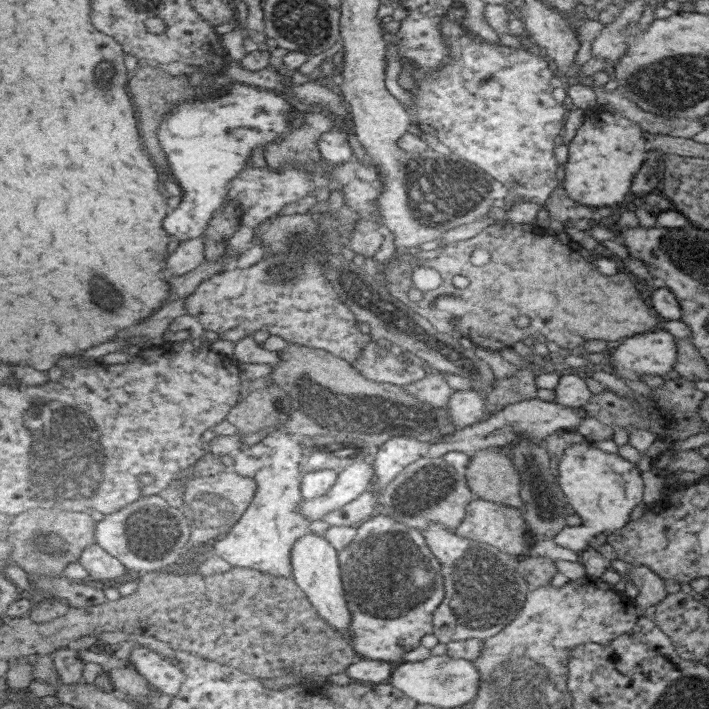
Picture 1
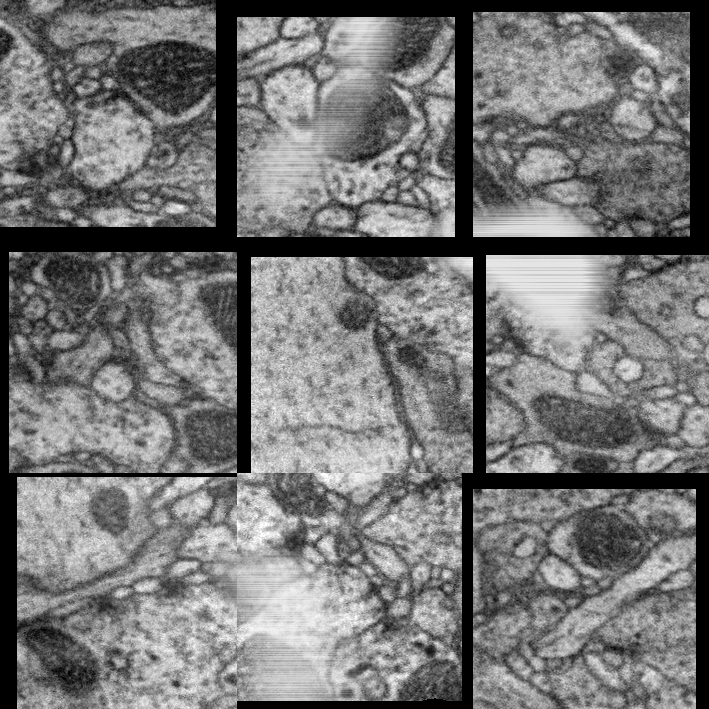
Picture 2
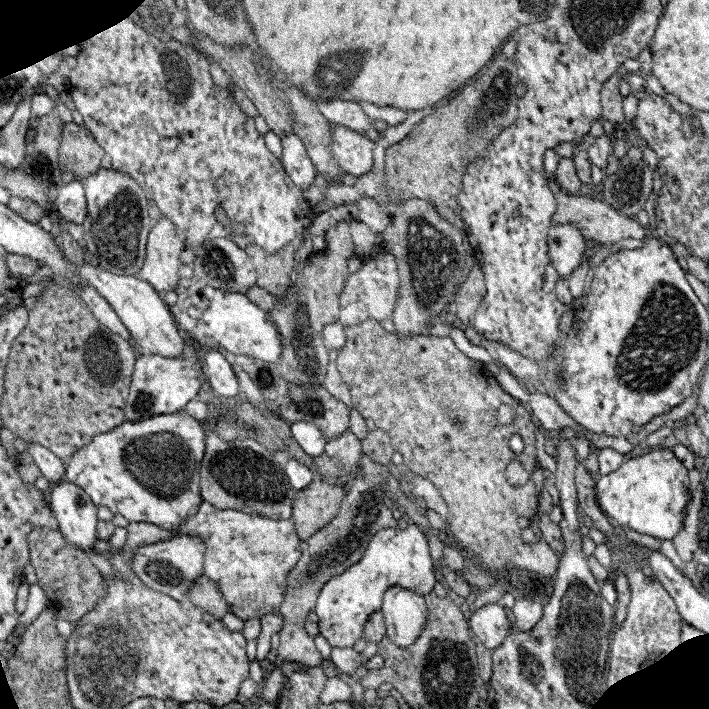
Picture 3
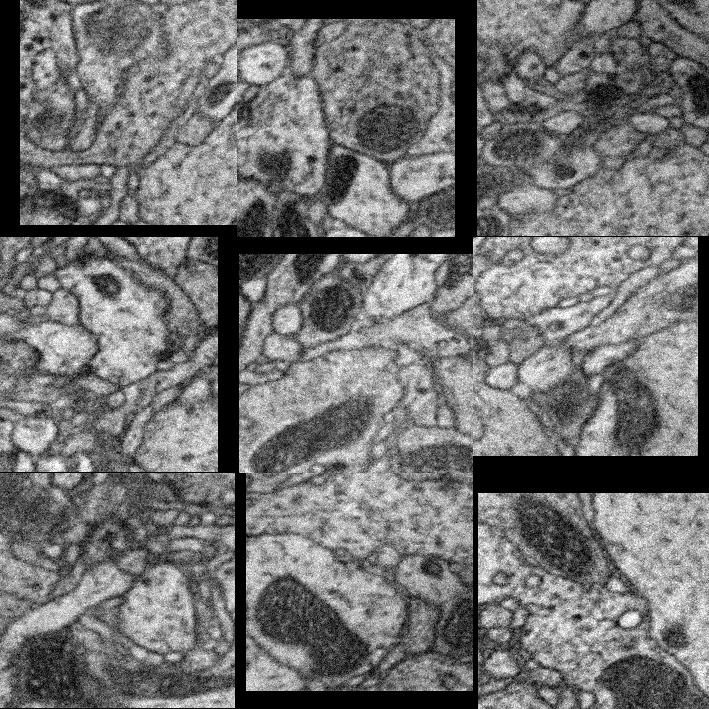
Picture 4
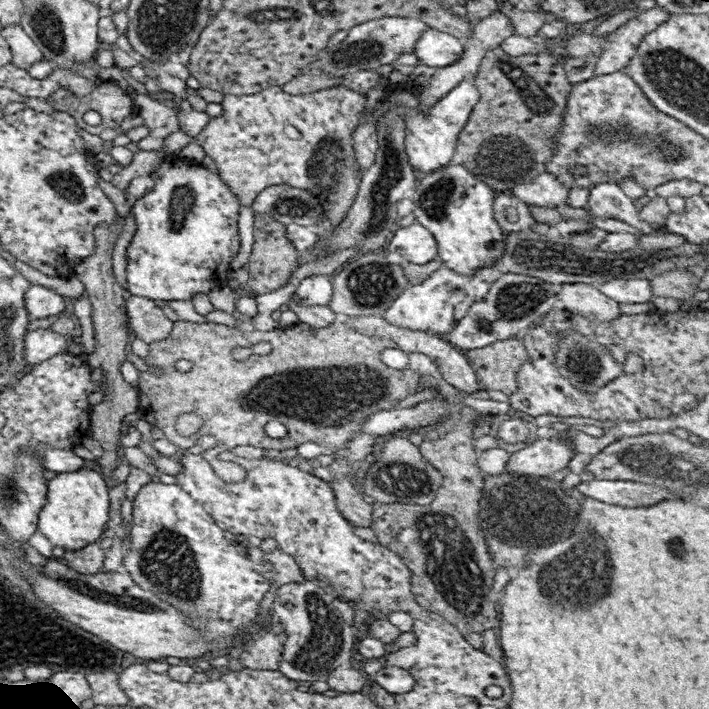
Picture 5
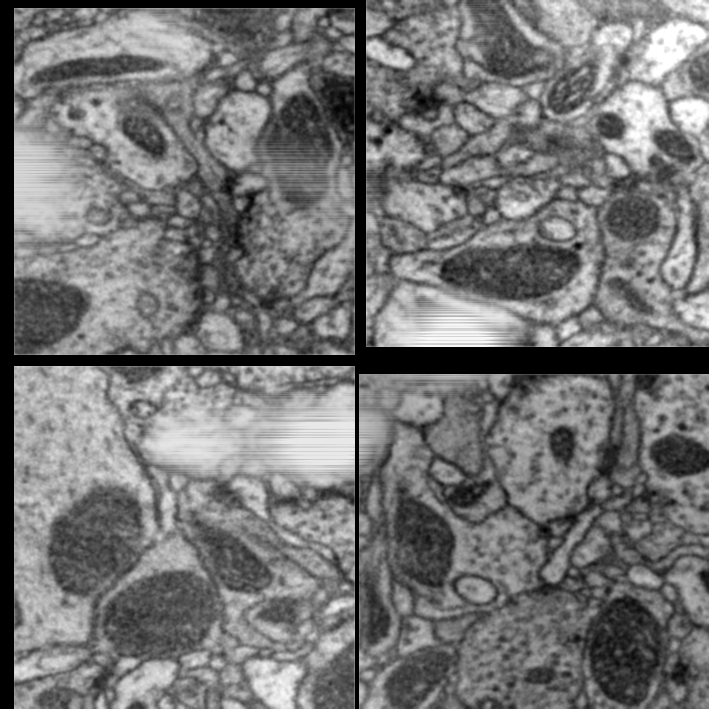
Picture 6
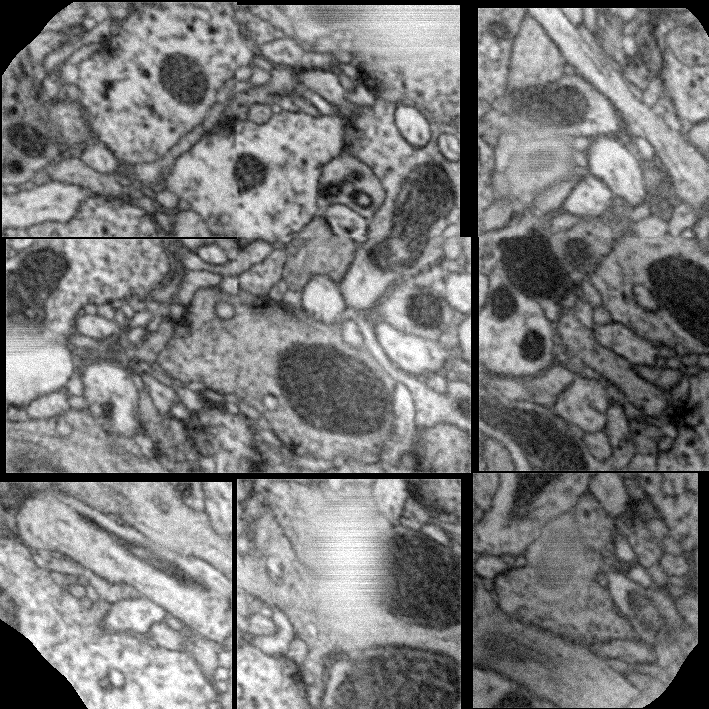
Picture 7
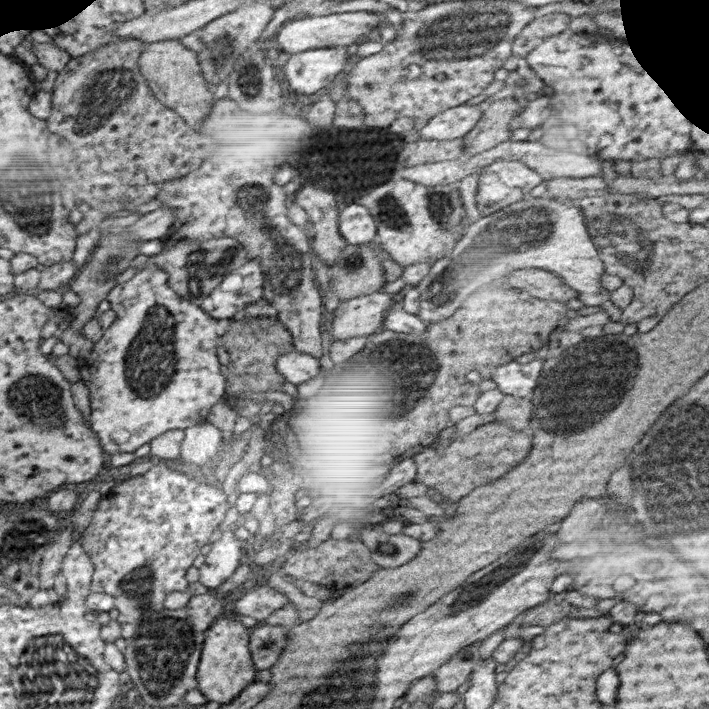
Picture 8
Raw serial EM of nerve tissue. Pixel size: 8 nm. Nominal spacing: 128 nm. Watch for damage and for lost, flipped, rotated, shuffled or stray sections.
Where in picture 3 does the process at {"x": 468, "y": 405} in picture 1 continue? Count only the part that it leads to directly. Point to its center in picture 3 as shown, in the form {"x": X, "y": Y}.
{"x": 346, "y": 449}

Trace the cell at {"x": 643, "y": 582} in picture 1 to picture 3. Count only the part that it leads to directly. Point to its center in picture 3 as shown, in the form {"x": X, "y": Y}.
{"x": 342, "y": 545}

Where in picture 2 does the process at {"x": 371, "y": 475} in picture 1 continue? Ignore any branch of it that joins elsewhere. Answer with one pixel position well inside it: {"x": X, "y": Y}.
{"x": 675, "y": 553}

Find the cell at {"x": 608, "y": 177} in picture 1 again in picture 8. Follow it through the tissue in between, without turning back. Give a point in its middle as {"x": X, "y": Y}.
{"x": 224, "y": 669}

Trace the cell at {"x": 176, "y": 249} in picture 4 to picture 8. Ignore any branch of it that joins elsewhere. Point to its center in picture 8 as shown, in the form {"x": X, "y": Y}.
{"x": 232, "y": 194}

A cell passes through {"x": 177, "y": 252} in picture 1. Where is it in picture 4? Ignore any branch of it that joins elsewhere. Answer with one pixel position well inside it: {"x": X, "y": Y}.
{"x": 544, "y": 370}

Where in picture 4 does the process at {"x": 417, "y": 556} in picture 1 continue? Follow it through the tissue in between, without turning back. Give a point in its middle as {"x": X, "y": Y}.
{"x": 278, "y": 139}

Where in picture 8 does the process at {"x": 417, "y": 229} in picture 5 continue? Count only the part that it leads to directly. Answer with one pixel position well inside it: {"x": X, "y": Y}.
{"x": 355, "y": 225}

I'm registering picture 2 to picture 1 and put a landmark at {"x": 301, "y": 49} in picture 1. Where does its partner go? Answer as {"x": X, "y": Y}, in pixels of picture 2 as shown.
{"x": 73, "y": 300}

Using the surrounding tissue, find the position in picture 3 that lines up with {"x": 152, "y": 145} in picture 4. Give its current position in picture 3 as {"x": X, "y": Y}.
{"x": 212, "y": 615}

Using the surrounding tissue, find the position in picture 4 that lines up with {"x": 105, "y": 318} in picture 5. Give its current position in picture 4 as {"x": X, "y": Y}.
{"x": 96, "y": 431}

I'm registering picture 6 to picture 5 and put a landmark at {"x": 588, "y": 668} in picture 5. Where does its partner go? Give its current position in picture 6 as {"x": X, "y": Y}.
{"x": 60, "y": 480}

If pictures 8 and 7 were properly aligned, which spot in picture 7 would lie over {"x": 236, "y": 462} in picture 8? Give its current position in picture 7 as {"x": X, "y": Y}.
{"x": 211, "y": 299}

